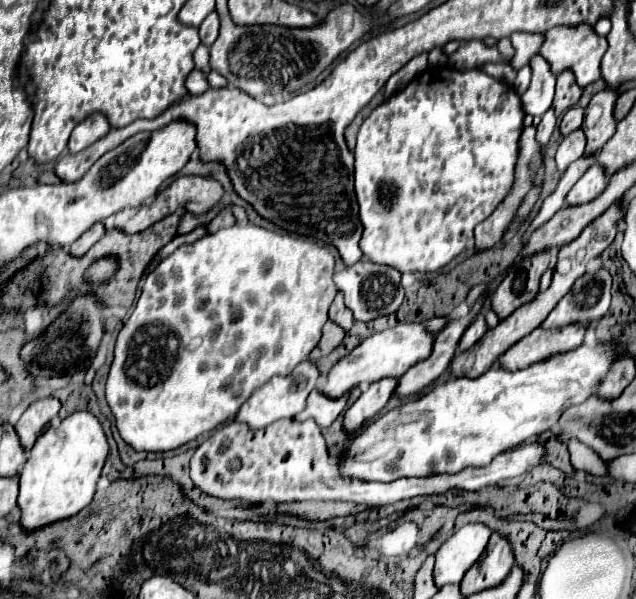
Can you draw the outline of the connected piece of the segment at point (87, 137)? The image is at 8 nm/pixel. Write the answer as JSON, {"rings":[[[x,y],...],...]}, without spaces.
{"rings":[[[99,113],[89,115],[85,121],[81,121],[73,129],[71,139],[69,139],[69,153],[73,153],[73,155],[81,153],[89,145],[93,145],[101,137],[105,137],[109,133],[109,129],[111,127],[109,127],[109,121],[105,119],[105,115],[99,115]]]}

